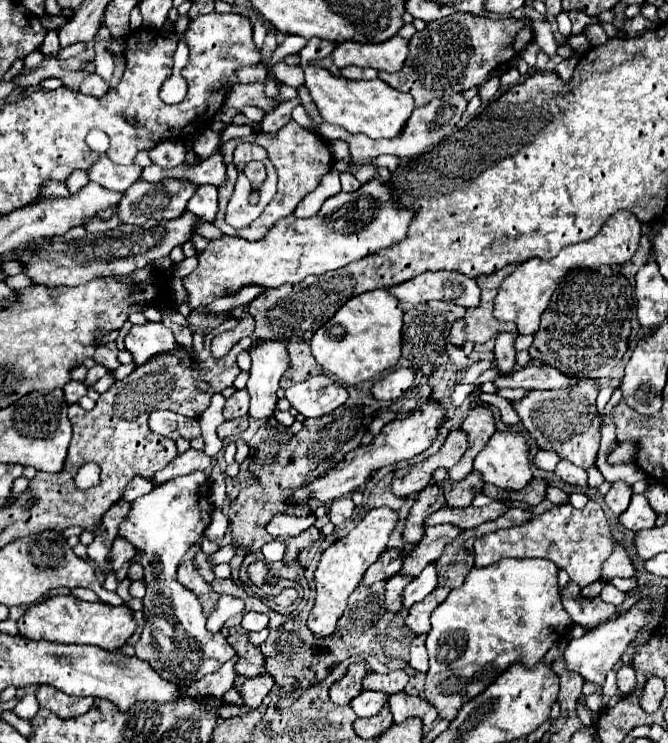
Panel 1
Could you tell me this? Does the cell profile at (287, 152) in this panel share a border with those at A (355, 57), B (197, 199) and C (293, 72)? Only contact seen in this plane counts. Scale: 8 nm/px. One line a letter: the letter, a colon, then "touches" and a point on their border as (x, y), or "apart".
A: apart
B: touches (217, 204)
C: apart

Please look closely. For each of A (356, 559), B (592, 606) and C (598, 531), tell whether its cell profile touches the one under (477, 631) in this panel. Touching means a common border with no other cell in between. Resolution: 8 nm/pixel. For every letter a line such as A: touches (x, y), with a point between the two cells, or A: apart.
A: apart
B: touches (564, 608)
C: touches (520, 557)

